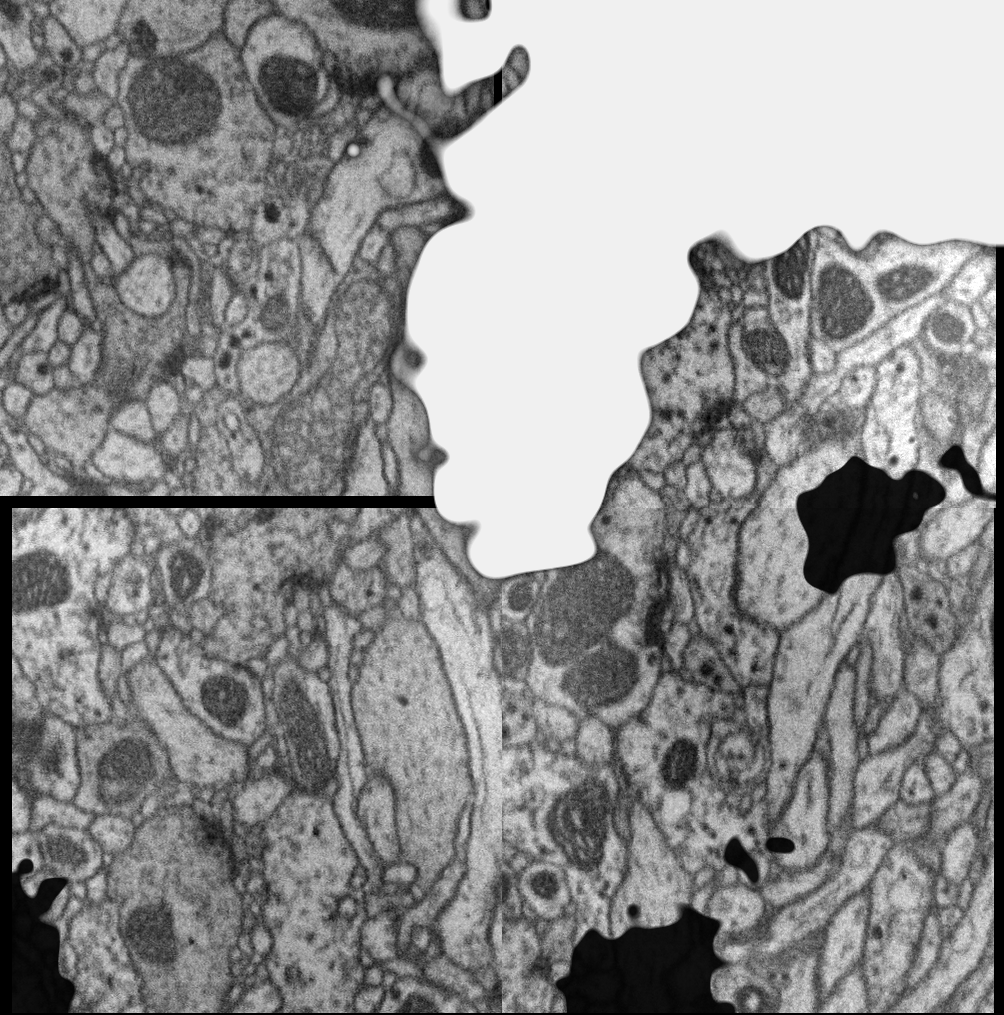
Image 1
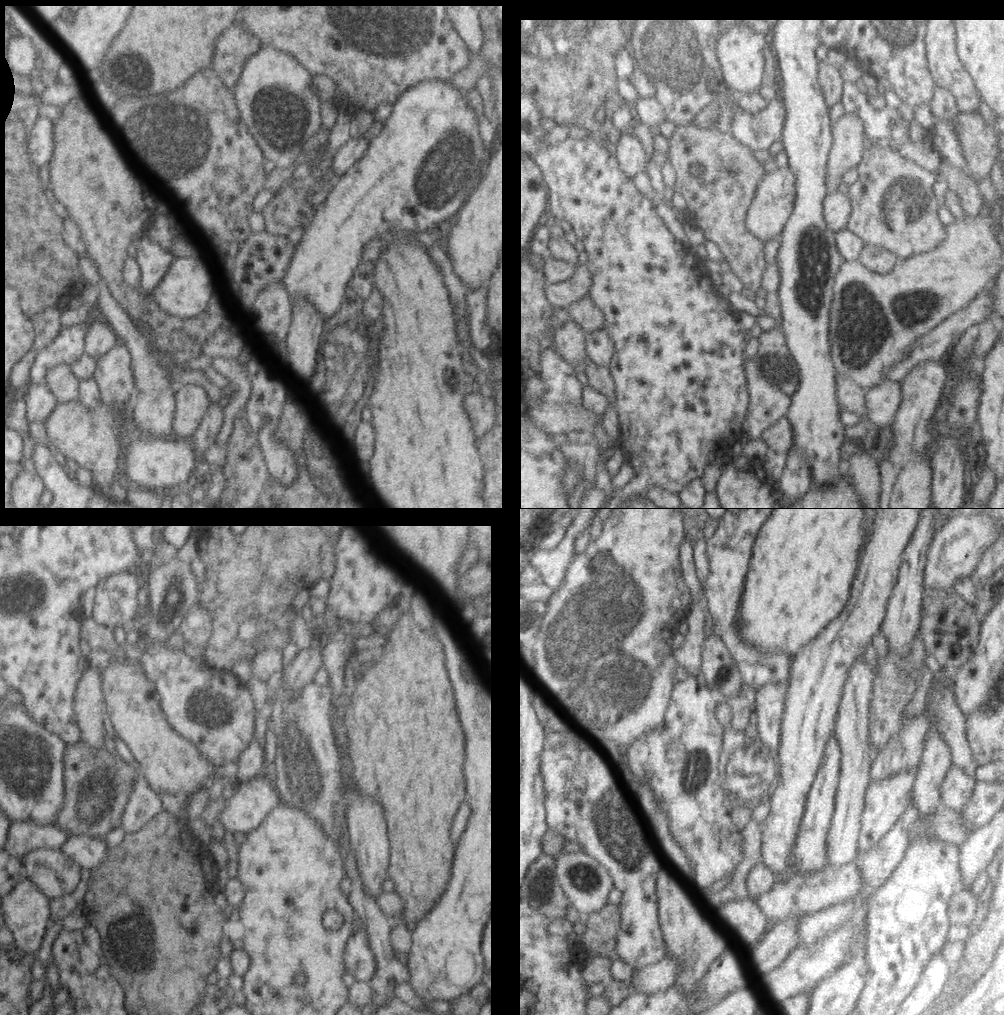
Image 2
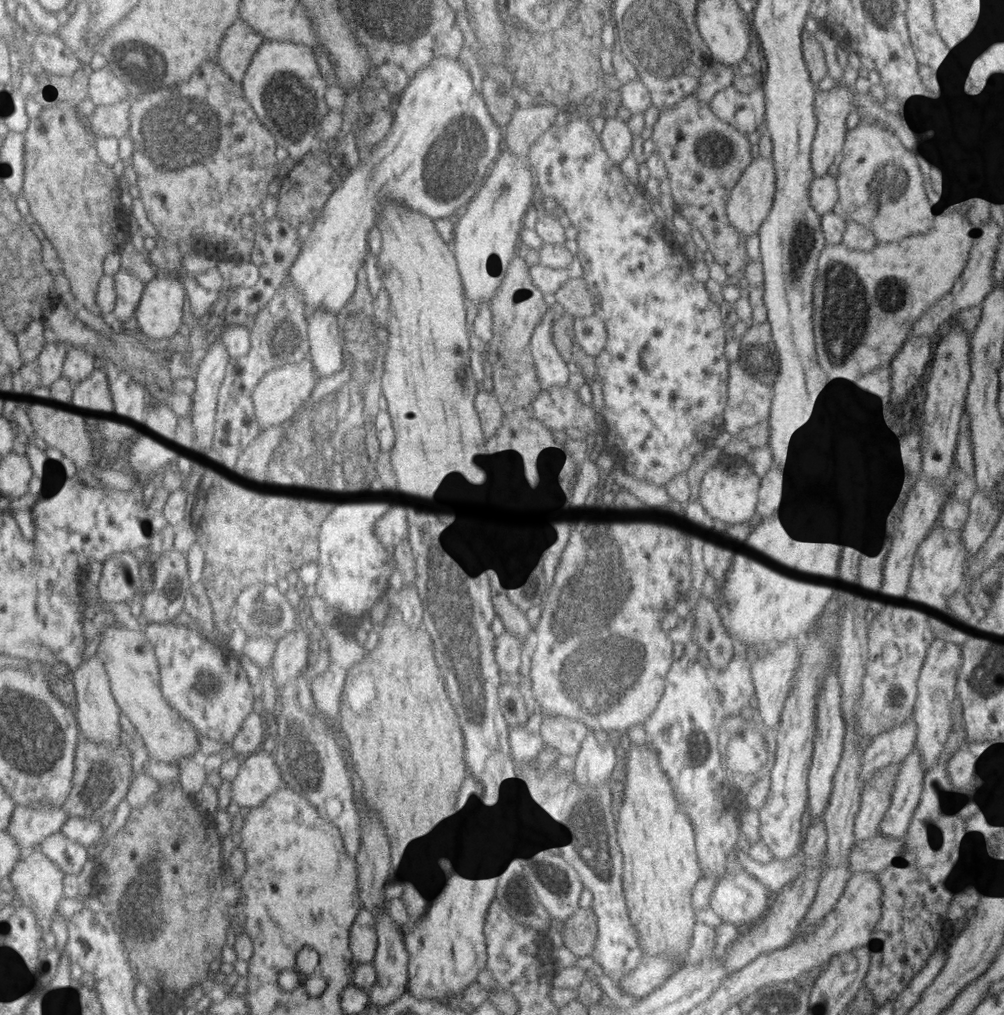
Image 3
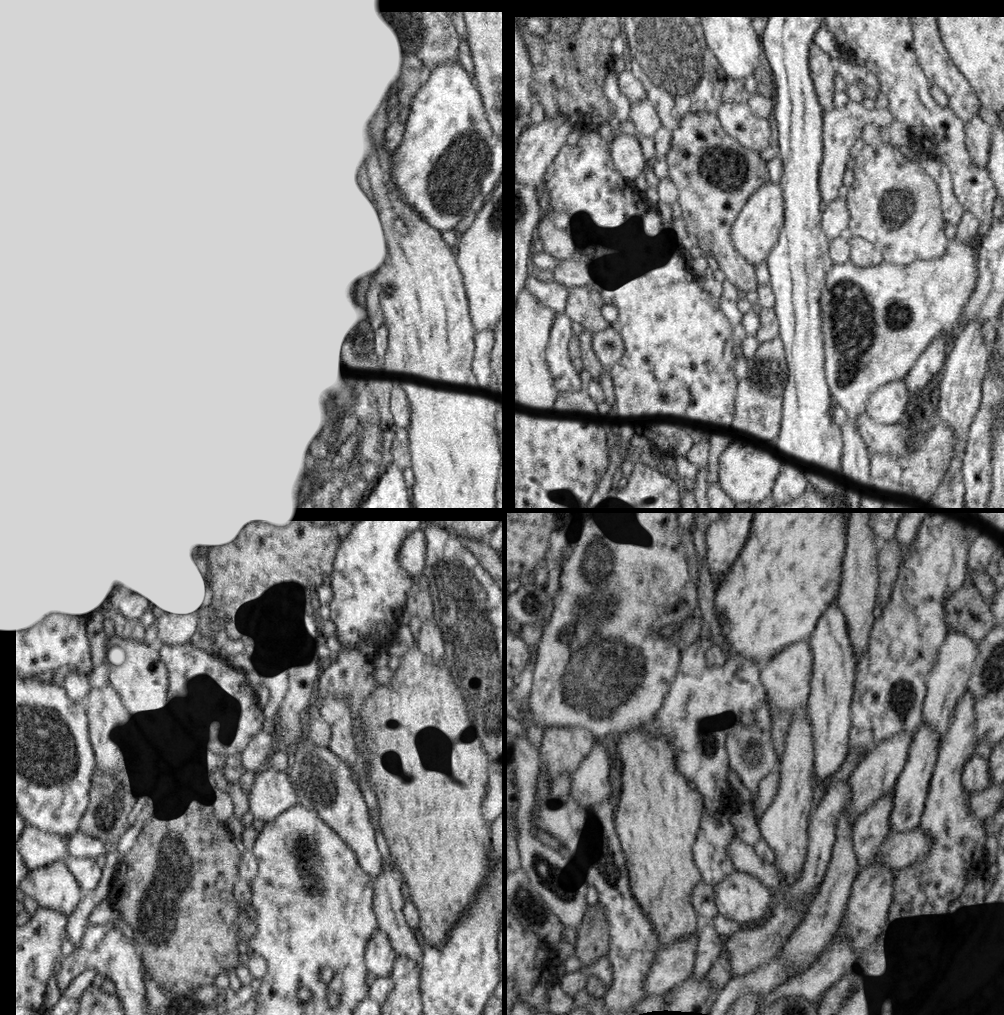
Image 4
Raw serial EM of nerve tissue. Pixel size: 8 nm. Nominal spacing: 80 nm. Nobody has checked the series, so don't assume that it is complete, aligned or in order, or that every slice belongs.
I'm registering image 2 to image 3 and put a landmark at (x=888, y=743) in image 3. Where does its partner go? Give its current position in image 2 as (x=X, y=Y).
(x=888, y=765)

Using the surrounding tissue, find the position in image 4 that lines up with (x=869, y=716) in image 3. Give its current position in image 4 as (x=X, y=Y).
(x=875, y=717)

